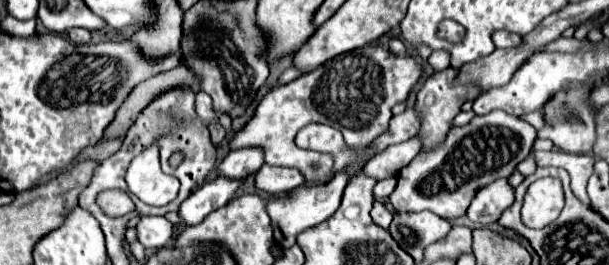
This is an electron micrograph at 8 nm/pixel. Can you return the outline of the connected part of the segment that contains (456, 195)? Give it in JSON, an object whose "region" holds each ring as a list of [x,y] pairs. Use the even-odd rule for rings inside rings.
{"region":[[[492,111],[492,113],[482,115],[482,117],[476,115],[468,125],[452,127],[446,135],[446,139],[442,143],[438,143],[436,147],[432,147],[430,151],[418,153],[398,173],[398,185],[388,199],[398,213],[428,209],[428,211],[432,211],[444,219],[462,217],[462,215],[466,215],[466,209],[468,209],[470,201],[474,199],[474,195],[478,193],[478,189],[482,189],[486,183],[490,183],[494,179],[512,175],[516,165],[530,153],[534,139],[536,139],[536,129],[530,123],[526,123],[524,119],[514,117],[506,111]]]}

